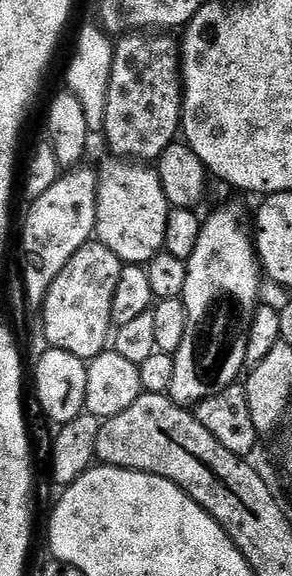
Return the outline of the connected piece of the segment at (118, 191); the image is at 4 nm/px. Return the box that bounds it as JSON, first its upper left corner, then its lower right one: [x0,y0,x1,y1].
[96,160,171,264]

